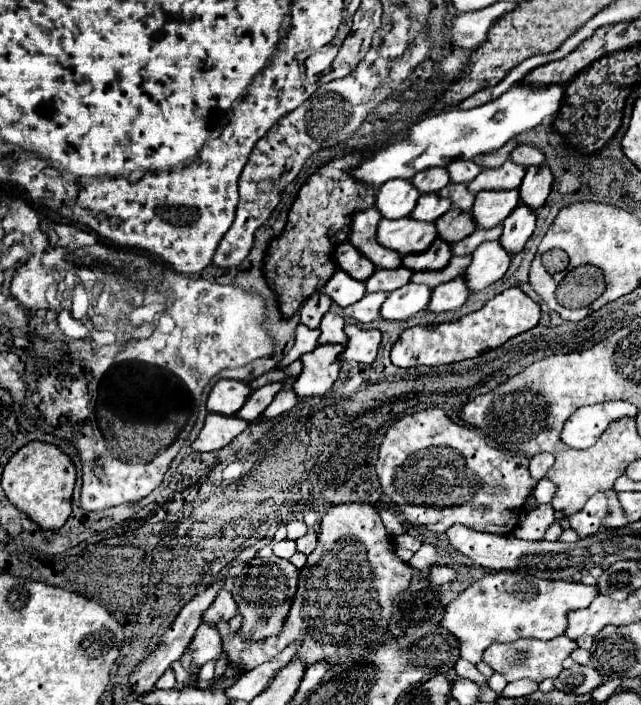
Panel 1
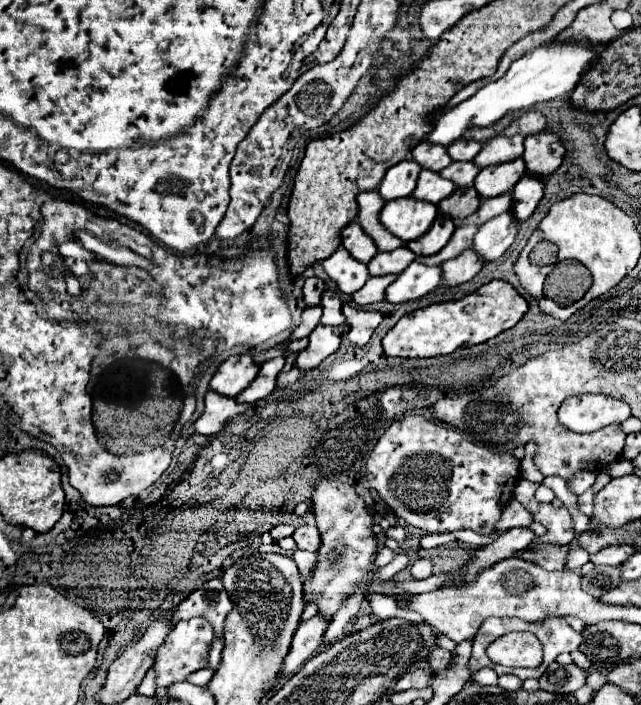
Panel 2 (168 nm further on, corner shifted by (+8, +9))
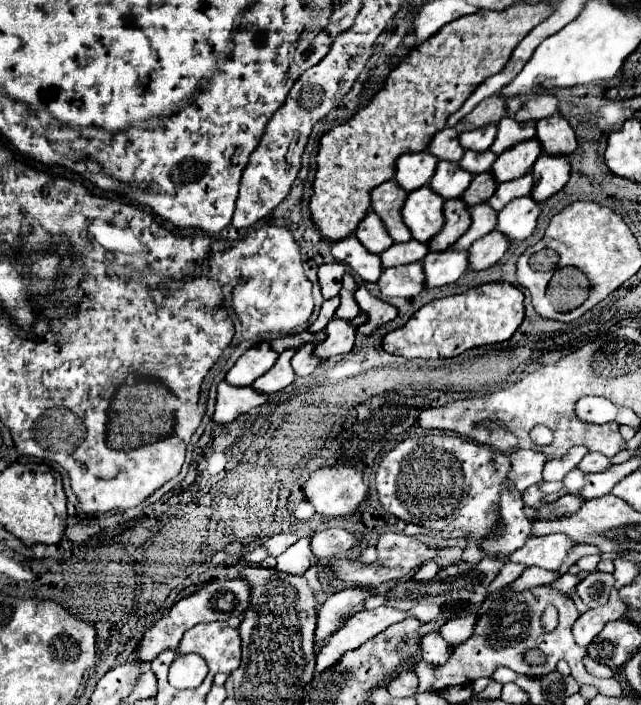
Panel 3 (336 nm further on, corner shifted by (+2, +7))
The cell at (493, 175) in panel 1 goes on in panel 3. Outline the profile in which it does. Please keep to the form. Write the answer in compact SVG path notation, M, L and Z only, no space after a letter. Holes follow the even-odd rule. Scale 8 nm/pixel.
M503 117L499 121L499 133L491 145L491 151L495 151L499 155L505 149L509 149L511 145L521 143L525 139L531 139L533 135L535 135L535 123L533 121L517 123L513 117Z

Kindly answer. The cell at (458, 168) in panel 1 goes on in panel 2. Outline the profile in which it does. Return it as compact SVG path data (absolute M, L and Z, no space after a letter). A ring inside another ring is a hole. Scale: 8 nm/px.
M461 139L459 143L453 143L447 147L447 153L451 155L453 161L473 161L473 157L481 151L481 143L477 141L465 141Z

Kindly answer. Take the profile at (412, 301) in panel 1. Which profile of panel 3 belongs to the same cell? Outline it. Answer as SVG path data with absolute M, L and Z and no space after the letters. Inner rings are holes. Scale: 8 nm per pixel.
M453 247L445 251L431 251L425 259L425 275L427 283L425 287L441 287L455 283L469 267L469 251L457 251Z

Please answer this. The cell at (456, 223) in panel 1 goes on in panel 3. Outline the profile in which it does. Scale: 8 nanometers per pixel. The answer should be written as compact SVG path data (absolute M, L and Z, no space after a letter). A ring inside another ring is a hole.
M485 171L485 173L473 177L471 185L469 185L467 191L463 193L463 201L465 201L469 207L473 207L473 205L477 205L477 203L481 203L481 201L487 201L487 199L495 193L495 189L497 189L497 181L495 181L493 173L491 173L491 171Z

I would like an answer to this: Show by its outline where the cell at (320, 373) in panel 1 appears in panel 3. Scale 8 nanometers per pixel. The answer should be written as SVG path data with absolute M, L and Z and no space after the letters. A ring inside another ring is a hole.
M331 319L327 325L327 339L315 347L317 357L329 359L339 353L349 353L355 343L357 327L345 319Z

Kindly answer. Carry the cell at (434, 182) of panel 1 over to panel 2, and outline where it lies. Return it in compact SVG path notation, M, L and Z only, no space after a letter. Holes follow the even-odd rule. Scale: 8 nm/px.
M423 141L411 151L411 155L423 169L429 169L435 173L439 173L441 169L445 169L447 165L453 163L451 157L447 155L447 149L431 147L431 143L423 143Z

